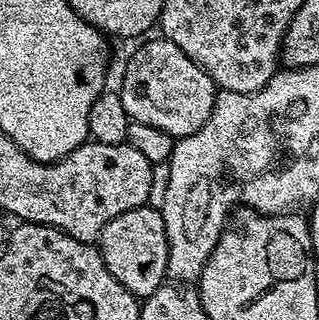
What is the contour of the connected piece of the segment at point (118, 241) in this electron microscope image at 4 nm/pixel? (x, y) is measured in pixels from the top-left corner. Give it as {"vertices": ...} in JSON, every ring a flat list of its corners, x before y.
{"vertices":[[144,206,121,213,101,230,97,247,109,274,137,298,153,295,168,279,169,242,160,209]]}

